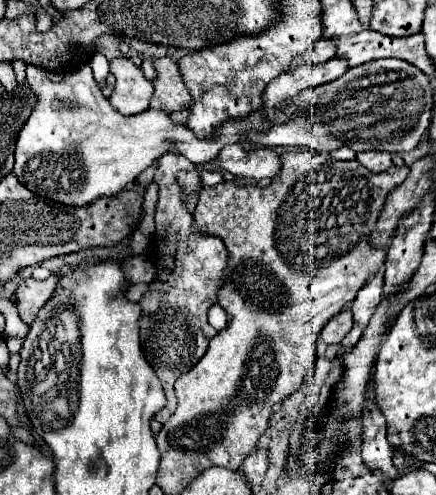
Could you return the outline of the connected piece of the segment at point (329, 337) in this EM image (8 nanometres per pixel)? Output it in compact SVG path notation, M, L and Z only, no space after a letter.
M342 310L338 312L324 328L320 334L320 340L324 344L338 344L342 342L342 338L350 332L352 328L352 312L350 310Z

